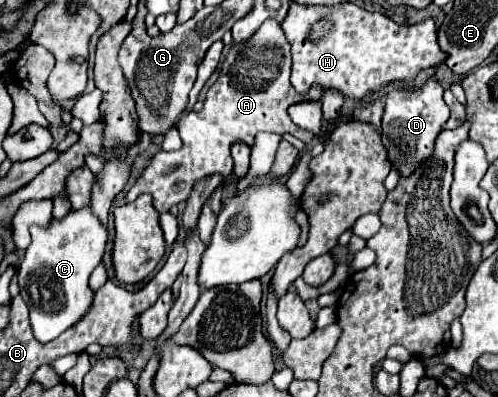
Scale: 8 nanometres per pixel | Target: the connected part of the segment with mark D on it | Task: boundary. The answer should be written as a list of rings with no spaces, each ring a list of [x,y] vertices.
[[[428,81],[418,91],[392,91],[386,97],[384,117],[382,117],[382,141],[388,149],[390,163],[402,177],[410,177],[418,165],[428,161],[436,147],[436,137],[442,133],[450,109],[442,99],[442,87],[438,81]]]

